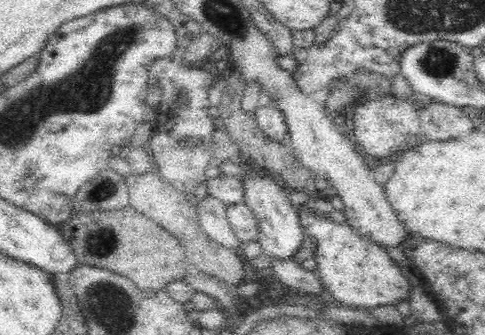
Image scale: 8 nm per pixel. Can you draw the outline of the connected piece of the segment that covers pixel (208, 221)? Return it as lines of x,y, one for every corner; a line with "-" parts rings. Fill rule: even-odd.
208,196
199,200
196,211
202,230
218,244
240,252
241,240
234,234
227,219
227,206
220,200

